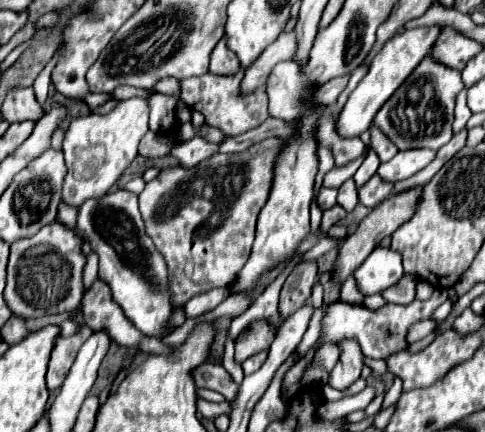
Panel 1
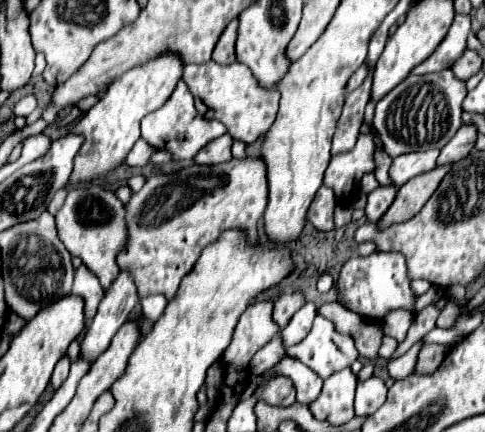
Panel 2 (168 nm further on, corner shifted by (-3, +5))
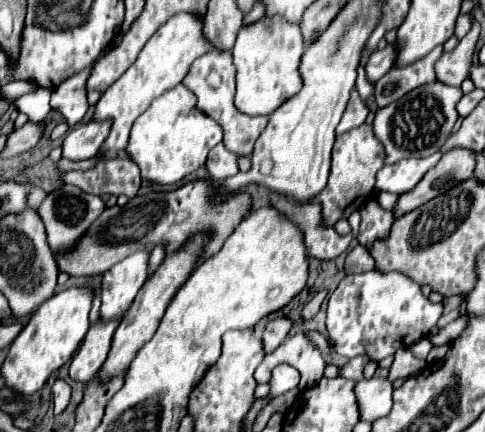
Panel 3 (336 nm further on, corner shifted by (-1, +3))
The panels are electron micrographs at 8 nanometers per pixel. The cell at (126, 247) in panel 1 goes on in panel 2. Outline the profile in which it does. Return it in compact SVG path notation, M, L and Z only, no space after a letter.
M85 185L71 189L65 205L55 215L59 225L59 237L67 245L73 257L81 257L83 263L99 277L103 289L109 289L111 283L119 277L121 269L117 265L117 255L127 249L129 229L127 229L127 209L115 195L115 191L101 185Z

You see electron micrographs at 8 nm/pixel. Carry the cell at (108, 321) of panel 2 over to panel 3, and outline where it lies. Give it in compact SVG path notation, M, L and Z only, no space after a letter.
M137 251L117 263L117 267L111 267L103 275L101 285L101 317L103 319L115 319L121 317L129 305L133 303L135 295L139 293L139 287L149 277L149 255L151 251Z

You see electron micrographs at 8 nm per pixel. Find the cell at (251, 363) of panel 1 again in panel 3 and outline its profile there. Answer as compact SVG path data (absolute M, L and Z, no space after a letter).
M305 333L291 335L271 355L265 355L263 363L255 371L257 383L269 383L271 371L281 363L289 363L303 373L303 389L313 387L313 383L319 383L325 369L325 361L321 357L319 347L311 339L307 339Z

